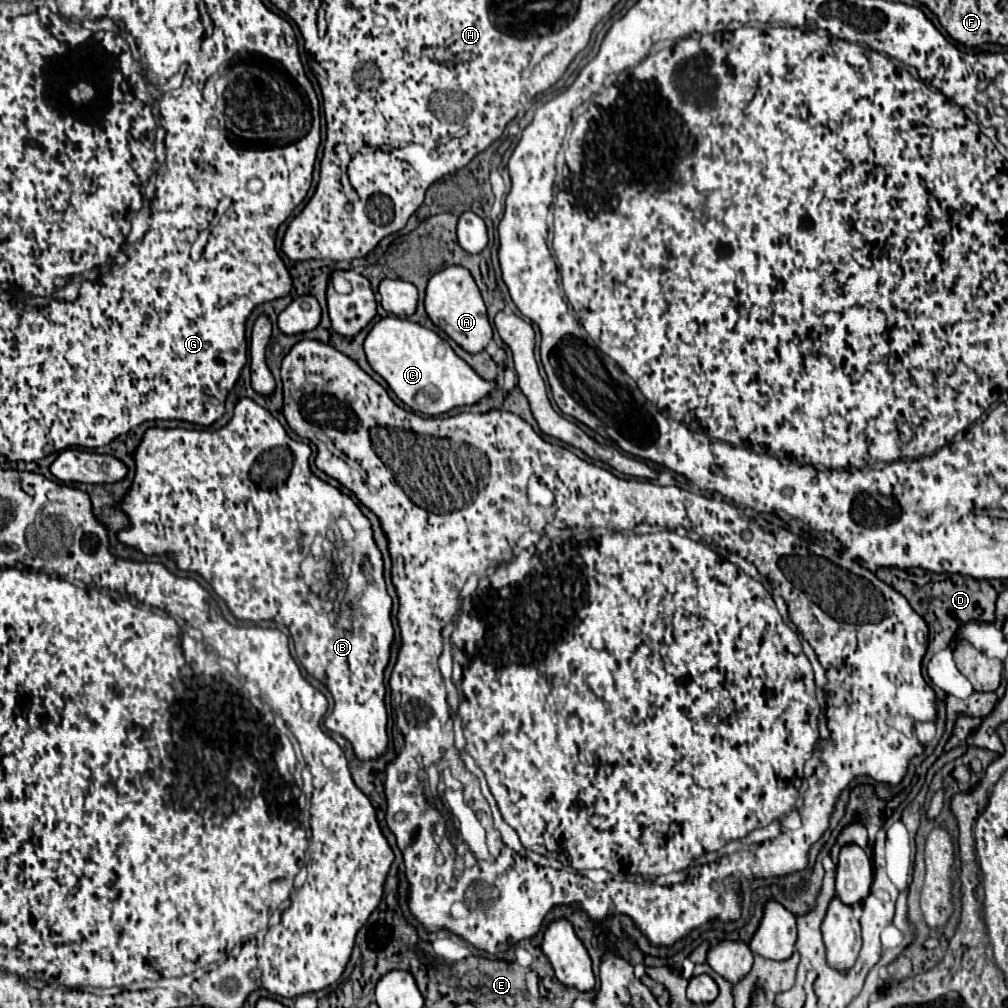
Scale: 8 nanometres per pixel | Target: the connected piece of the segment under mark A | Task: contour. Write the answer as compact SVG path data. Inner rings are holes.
M447 267L435 273L427 283L425 309L435 327L445 331L457 345L461 345L469 353L479 353L493 339L493 329L487 319L487 309L481 299L481 293L471 277L471 273L463 267Z

